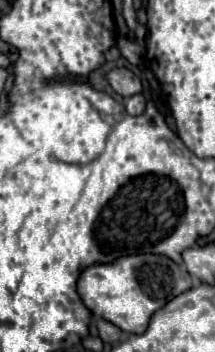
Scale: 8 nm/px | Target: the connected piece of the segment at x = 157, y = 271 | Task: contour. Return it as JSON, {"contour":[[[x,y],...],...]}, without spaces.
{"contour":[[[144,254],[144,256],[124,256],[112,266],[90,266],[82,272],[78,290],[84,304],[96,314],[116,324],[124,332],[142,334],[148,326],[150,316],[160,310],[176,294],[192,288],[192,278],[186,270],[176,266],[170,258]]]}

